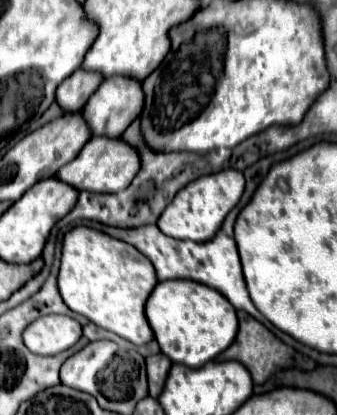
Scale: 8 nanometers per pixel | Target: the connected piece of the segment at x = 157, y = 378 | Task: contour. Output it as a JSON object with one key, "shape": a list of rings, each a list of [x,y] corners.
{"shape":[[[158,353],[158,355],[150,355],[146,357],[146,373],[148,373],[148,395],[150,397],[158,397],[162,387],[164,387],[164,381],[166,381],[166,375],[170,371],[172,363],[166,355]]]}

